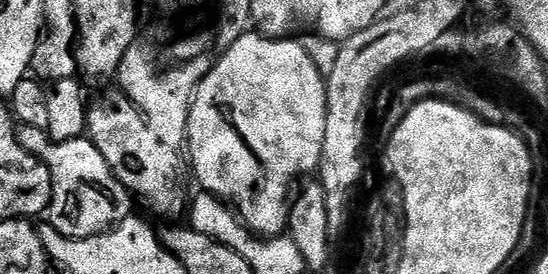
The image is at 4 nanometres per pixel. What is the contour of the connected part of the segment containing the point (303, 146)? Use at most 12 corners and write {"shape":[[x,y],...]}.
{"shape":[[243,33],[192,96],[199,188],[264,239],[320,168],[326,81]]}

